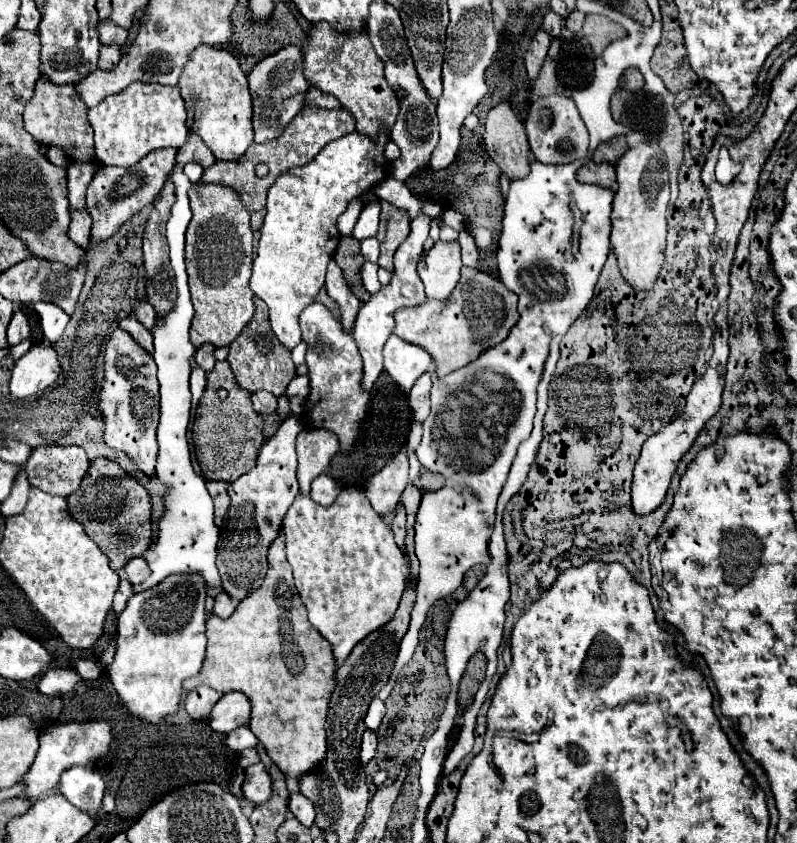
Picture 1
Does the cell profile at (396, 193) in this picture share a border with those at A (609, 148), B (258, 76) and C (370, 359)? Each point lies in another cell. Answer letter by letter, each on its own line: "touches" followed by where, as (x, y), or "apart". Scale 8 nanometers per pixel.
A: apart
B: apart
C: touches (423, 213)

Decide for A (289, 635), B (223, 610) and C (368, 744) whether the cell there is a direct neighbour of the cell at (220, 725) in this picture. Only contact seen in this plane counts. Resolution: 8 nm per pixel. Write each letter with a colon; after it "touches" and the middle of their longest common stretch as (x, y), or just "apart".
A: touches (247, 699)
B: apart
C: apart

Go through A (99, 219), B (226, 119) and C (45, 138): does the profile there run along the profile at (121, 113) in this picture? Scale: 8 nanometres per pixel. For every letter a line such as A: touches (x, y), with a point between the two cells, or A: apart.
A: touches (123, 166)
B: touches (187, 126)
C: touches (93, 134)

